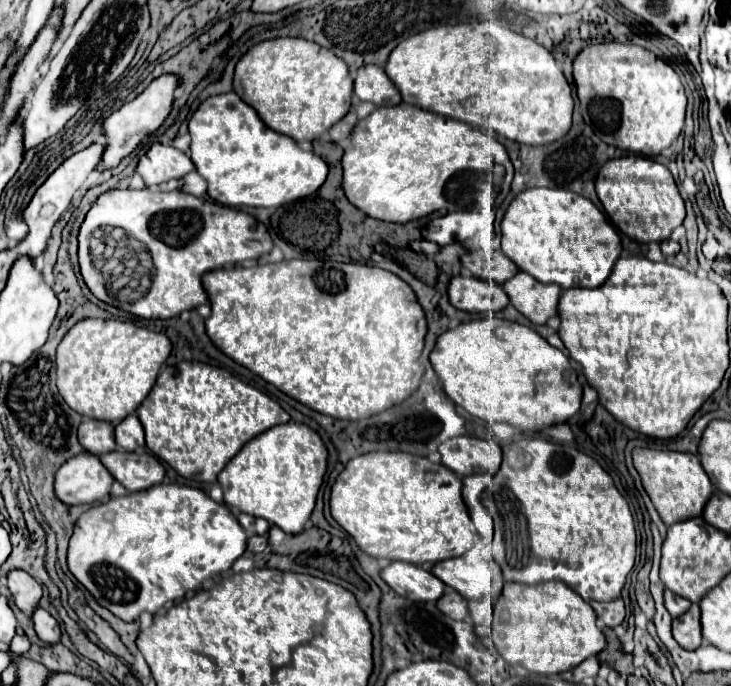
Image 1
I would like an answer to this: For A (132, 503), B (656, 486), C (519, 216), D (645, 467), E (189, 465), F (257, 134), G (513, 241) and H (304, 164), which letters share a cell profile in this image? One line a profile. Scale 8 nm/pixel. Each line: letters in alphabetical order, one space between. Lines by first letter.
A
B D
C G
E
F H

